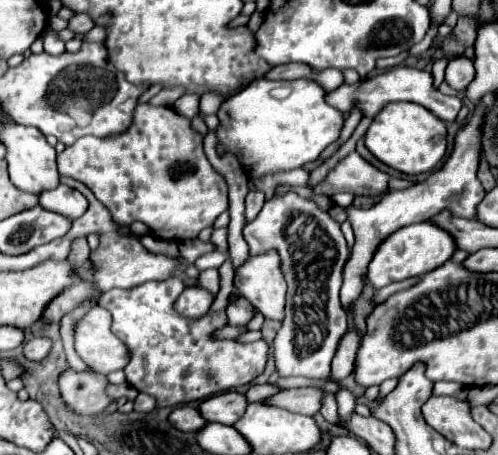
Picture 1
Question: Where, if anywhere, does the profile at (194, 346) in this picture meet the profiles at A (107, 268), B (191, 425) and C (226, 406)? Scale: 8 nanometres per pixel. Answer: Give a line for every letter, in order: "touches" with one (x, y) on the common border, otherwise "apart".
A: touches (137, 285)
B: touches (180, 405)
C: touches (218, 393)

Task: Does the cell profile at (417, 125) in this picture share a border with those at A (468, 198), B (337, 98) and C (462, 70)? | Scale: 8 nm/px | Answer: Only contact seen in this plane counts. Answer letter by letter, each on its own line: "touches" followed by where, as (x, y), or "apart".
A: touches (436, 168)
B: touches (414, 103)
C: apart

